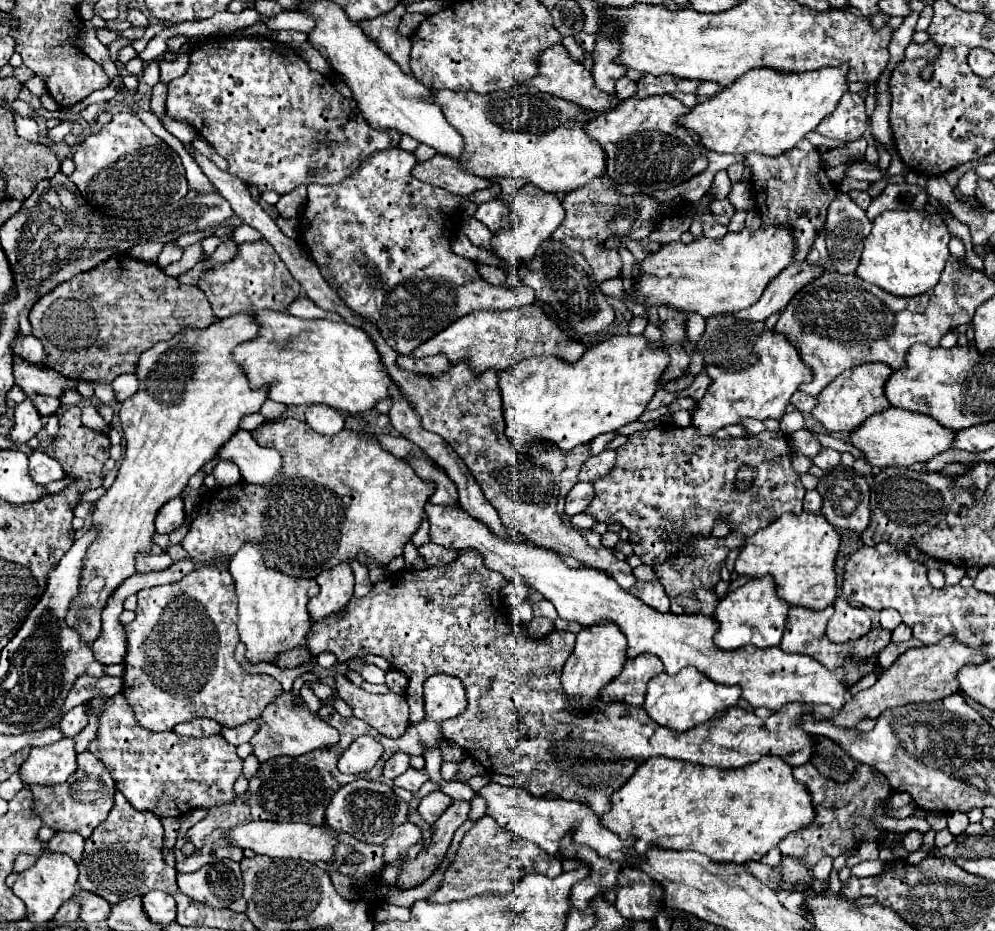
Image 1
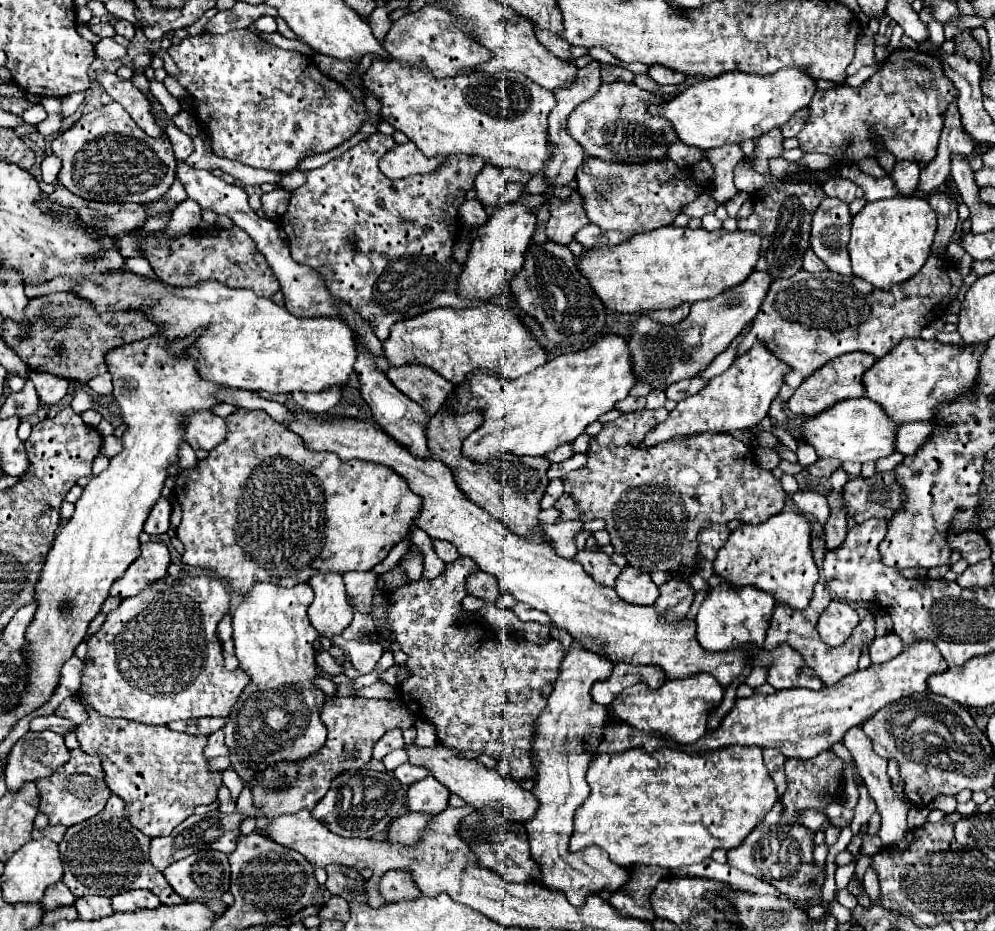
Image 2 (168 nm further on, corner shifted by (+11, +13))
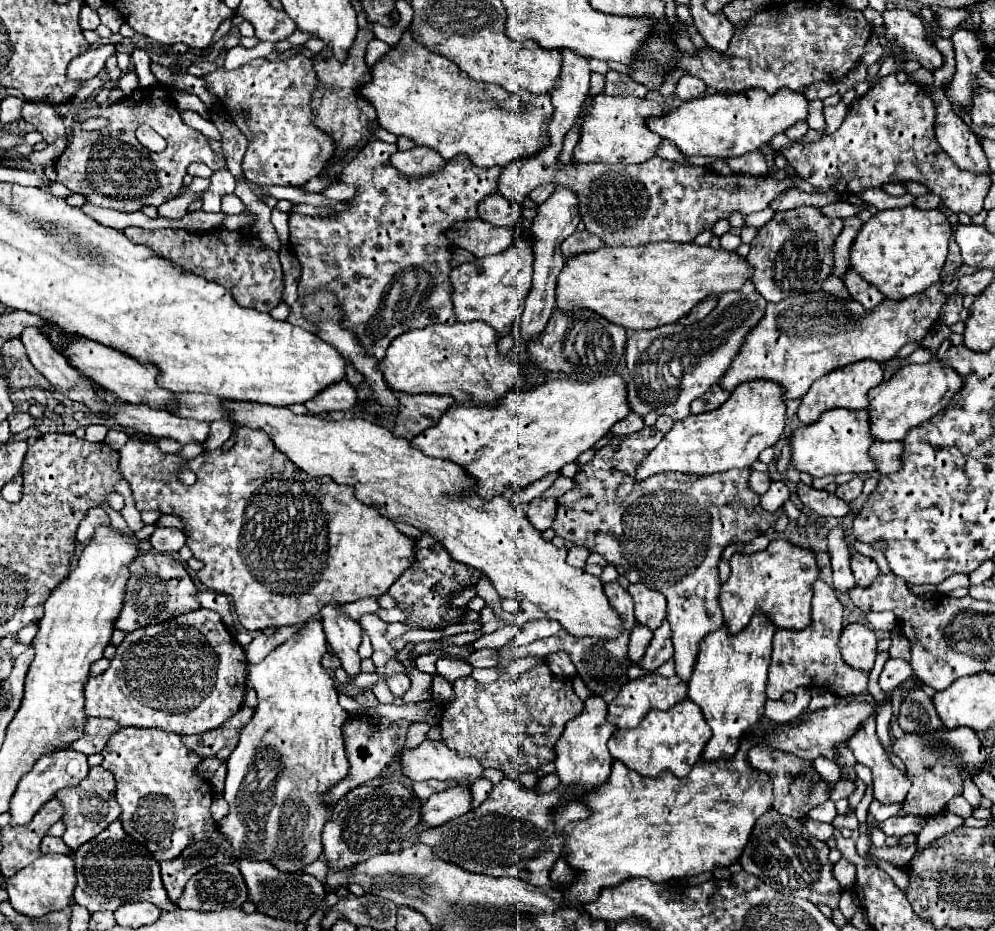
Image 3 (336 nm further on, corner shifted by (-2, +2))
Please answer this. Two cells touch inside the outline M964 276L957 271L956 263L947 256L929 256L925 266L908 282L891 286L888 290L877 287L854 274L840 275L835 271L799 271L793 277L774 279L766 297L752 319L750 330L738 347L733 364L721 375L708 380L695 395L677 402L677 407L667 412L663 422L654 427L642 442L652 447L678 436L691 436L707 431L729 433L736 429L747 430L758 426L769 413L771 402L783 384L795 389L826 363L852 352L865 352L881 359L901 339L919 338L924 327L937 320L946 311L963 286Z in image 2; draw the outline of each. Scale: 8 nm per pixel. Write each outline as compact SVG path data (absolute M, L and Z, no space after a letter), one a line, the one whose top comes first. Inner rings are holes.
M945 255L929 256L925 266L908 282L888 290L878 290L854 274L840 275L829 268L819 272L802 270L793 277L774 279L738 354L746 353L756 342L765 343L774 356L789 366L784 384L795 389L839 355L865 352L881 359L901 339L919 338L923 328L941 317L957 299L963 281L956 263Z
M756 342L746 353L737 354L727 371L708 380L695 395L677 402L677 407L667 412L663 422L654 427L642 442L652 447L678 436L691 436L707 431L729 433L736 429L747 430L758 426L769 413L771 402L777 397L784 376L790 371L782 359L774 356L767 345Z

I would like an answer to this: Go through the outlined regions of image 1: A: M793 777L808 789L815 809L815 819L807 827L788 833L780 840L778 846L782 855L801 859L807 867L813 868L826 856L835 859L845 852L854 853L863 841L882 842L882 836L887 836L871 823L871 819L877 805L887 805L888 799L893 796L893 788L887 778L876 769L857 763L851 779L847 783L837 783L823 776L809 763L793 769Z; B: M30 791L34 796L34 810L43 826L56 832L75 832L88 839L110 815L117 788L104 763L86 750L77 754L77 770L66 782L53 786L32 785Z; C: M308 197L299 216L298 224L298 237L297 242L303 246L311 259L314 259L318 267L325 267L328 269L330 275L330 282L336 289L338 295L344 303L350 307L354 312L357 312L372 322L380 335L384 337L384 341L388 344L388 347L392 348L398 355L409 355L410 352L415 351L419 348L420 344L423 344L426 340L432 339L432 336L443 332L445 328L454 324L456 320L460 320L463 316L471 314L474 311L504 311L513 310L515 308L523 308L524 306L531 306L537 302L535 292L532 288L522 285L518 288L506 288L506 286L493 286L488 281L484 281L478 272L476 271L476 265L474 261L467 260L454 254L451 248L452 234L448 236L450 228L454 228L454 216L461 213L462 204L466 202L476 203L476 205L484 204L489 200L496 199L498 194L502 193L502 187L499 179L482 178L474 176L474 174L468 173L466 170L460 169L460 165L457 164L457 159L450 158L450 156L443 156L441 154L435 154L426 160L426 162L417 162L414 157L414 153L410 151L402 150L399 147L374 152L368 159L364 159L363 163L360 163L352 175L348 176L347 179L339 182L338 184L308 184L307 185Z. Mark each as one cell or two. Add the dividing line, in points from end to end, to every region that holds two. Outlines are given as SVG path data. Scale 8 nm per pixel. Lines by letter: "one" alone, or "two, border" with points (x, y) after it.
A: one
B: one
C: two, border (417, 162), (410, 173), (414, 178), (460, 195), (471, 194), (488, 187), (492, 180)

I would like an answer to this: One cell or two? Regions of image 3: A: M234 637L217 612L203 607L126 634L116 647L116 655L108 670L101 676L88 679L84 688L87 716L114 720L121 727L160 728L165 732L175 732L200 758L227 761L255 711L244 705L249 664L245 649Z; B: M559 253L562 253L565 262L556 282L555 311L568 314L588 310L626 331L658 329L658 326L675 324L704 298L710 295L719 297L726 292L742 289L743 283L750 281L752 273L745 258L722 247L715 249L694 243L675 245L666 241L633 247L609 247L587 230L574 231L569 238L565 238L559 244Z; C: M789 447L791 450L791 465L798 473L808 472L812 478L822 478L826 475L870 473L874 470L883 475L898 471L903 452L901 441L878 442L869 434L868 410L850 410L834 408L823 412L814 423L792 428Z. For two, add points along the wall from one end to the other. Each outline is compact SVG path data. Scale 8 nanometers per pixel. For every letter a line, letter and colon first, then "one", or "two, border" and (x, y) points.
A: two, border (243, 704), (220, 725), (201, 734), (185, 734), (182, 737)
B: two, border (604, 245), (571, 254), (565, 259)
C: two, border (875, 441), (867, 449), (875, 469)

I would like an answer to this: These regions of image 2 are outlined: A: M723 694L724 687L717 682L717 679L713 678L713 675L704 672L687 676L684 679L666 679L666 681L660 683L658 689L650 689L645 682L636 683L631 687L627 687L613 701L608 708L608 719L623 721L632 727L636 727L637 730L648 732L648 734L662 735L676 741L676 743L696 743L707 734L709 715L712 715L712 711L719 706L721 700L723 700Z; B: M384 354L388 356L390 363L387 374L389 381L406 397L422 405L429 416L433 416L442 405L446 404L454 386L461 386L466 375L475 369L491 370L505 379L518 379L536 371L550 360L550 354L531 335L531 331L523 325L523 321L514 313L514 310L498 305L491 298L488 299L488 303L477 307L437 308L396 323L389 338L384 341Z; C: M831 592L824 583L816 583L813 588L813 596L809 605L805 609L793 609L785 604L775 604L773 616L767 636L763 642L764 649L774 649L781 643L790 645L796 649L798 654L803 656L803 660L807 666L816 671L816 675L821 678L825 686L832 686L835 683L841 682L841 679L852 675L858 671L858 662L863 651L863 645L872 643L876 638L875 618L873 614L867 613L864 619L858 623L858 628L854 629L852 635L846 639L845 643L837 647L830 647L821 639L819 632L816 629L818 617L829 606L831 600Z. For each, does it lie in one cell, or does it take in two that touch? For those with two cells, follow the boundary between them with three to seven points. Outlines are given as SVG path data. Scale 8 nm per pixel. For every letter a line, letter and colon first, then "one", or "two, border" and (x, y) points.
A: one
B: two, border (390, 366), (411, 361), (427, 364), (454, 385)
C: one

